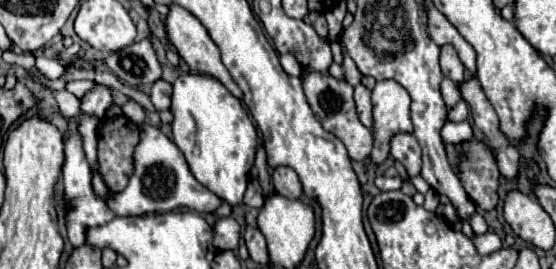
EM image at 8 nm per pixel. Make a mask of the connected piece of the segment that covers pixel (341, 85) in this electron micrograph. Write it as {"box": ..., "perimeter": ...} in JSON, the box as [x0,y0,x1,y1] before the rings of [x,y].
{"box":[303,74,373,160],"perimeter":[[[309,74],[303,80],[303,88],[305,88],[305,96],[307,102],[315,114],[315,118],[321,122],[321,126],[335,134],[347,148],[351,160],[367,160],[371,148],[373,148],[373,134],[367,126],[361,124],[357,112],[355,112],[355,102],[353,102],[353,86],[341,80],[335,80],[333,76],[323,76],[323,74]]]}

